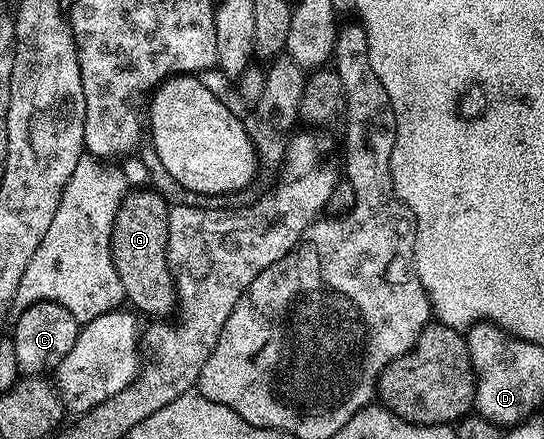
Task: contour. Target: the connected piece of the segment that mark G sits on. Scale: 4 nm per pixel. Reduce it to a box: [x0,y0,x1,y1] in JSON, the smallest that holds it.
[111,189,177,316]

